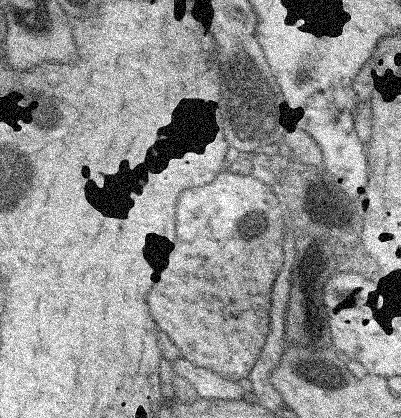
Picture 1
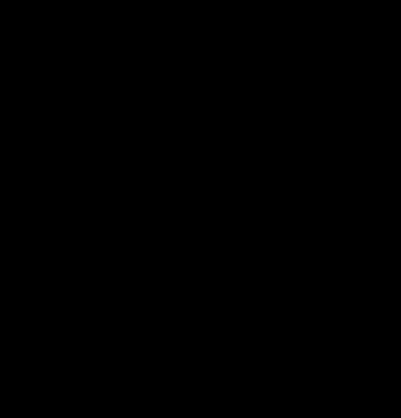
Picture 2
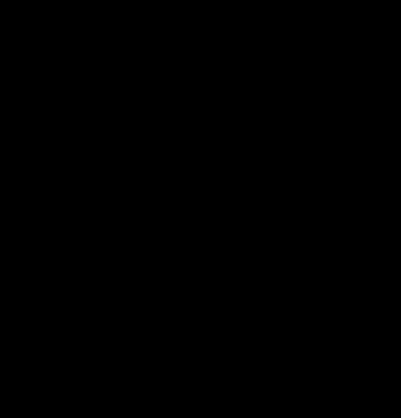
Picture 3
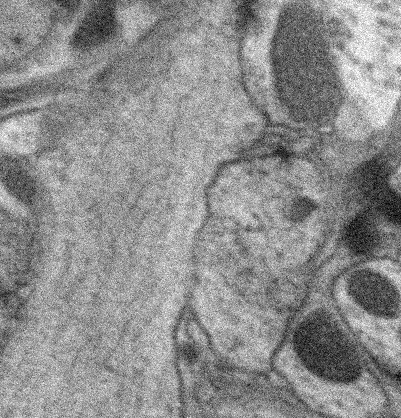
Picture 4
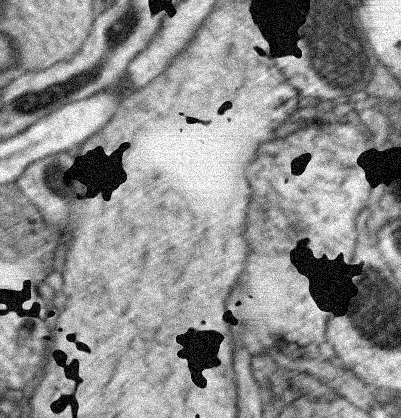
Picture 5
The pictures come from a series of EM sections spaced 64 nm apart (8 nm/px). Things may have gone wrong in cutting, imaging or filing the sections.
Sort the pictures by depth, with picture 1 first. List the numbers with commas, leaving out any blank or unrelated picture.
1, 4, 5

